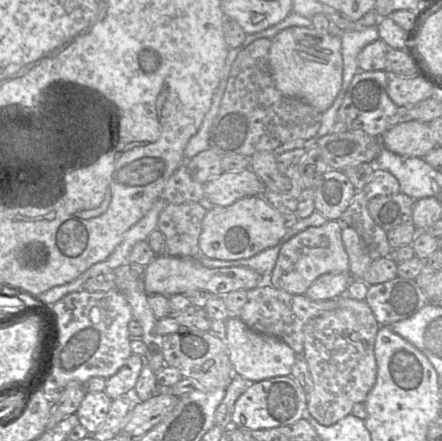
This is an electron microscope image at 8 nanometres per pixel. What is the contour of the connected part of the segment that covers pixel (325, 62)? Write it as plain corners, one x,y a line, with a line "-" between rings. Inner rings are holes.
292,26
272,39
269,62
276,88
284,95
300,99
325,112
340,91
343,79
341,38
312,27

